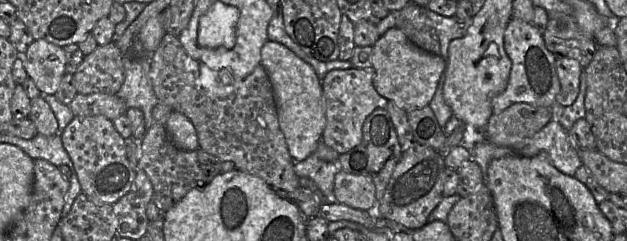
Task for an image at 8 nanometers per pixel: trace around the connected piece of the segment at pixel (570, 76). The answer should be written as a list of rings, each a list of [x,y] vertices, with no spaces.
[[[557,56],[555,65],[560,81],[560,91],[556,97],[556,105],[570,106],[579,94],[580,76],[584,68],[577,60],[565,56]]]

